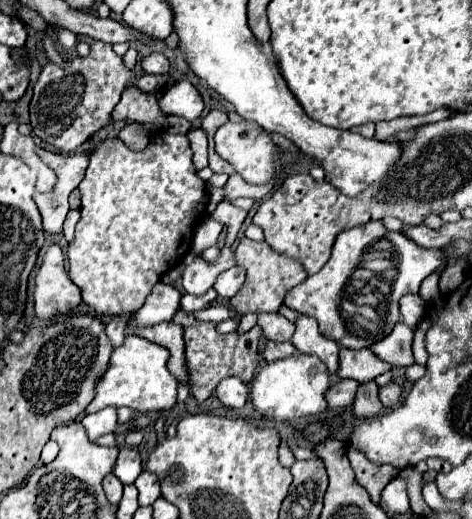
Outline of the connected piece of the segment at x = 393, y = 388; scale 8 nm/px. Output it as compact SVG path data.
M388 383L386 387L380 387L380 401L386 409L396 407L402 401L402 387L396 383Z

